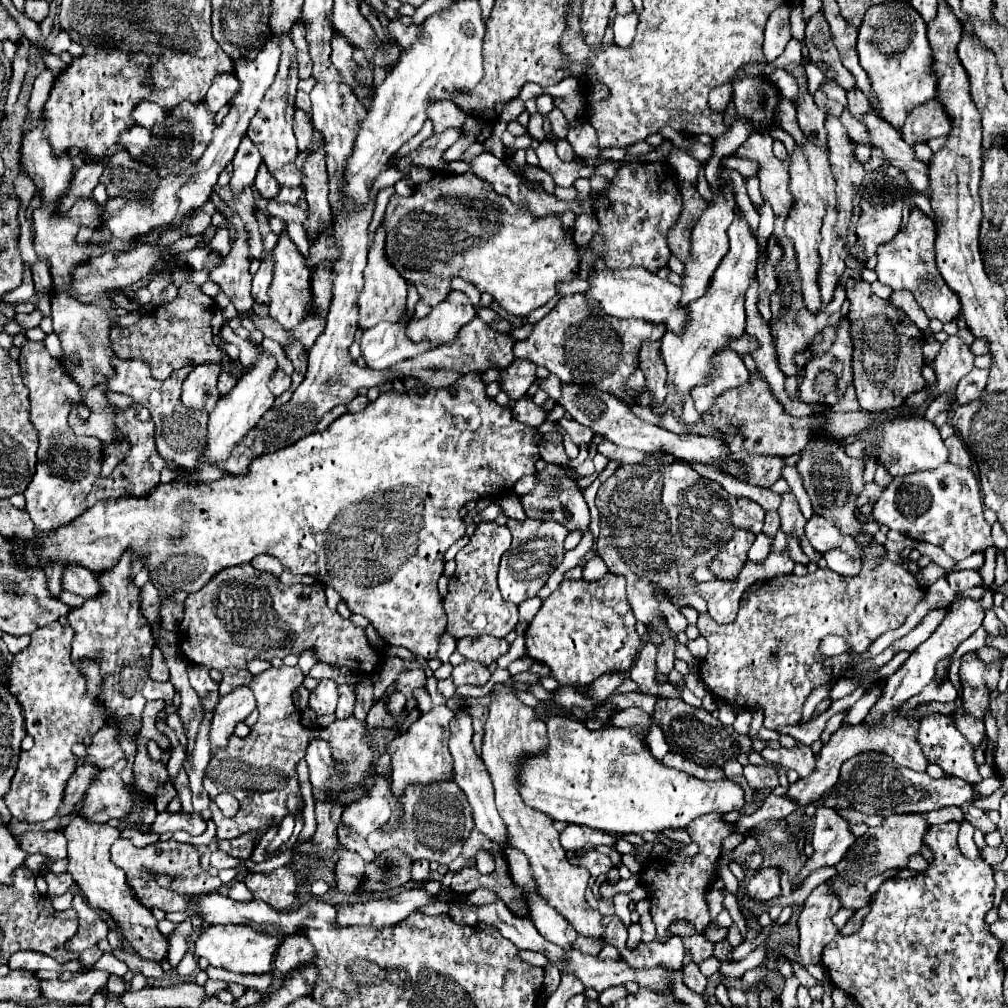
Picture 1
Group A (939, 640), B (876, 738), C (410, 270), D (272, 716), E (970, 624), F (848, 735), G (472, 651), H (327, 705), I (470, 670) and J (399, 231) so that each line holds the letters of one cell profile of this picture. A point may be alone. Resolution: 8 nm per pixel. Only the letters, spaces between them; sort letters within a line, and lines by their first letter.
A E
B F
C J
D
G
H
I

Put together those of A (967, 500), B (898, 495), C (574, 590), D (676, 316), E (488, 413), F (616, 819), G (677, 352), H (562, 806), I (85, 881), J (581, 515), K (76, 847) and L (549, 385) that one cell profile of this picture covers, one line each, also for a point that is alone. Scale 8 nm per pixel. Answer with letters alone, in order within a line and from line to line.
A B
C
D
E
F H
G
I K
J
L

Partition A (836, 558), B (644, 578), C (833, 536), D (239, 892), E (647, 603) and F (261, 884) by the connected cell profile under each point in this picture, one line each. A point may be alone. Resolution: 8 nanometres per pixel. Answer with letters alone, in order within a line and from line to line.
A
B E
C
D
F

